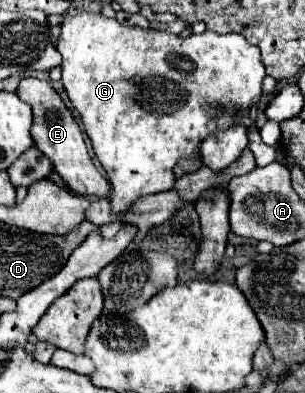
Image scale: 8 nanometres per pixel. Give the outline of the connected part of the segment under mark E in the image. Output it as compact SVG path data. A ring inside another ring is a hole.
M24 77L18 85L16 95L26 101L32 107L34 123L32 123L32 139L34 145L50 159L52 169L62 177L62 181L76 193L84 197L108 197L110 195L110 183L92 163L92 157L88 155L82 131L78 123L74 121L70 109L64 105L60 95L54 91L50 81L40 81L34 77Z

